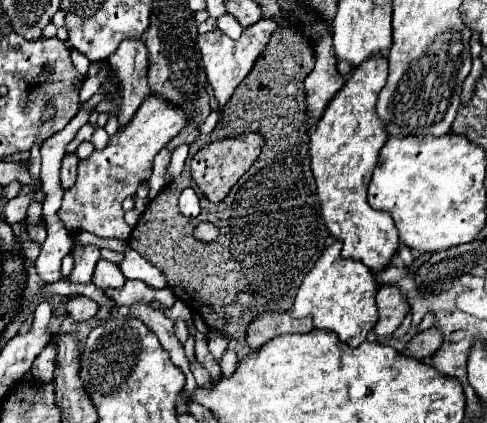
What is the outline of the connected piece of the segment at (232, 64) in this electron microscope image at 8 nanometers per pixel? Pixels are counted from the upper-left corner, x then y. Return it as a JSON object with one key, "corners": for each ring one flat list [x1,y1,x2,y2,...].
{"corners":[[261,19,255,25,245,27,241,39,237,39,237,41,229,39,219,29,213,31,213,33,199,35,199,49,201,49,201,55,203,55,205,73,207,73,209,83,213,85,215,97,221,103,221,107,229,101,229,97,233,95,235,87,249,75,249,71,253,69,253,65,255,65,257,57,261,55,261,51,267,47,267,43,269,43,271,35,275,33,275,29,277,29,277,21,273,21,273,19]]}

